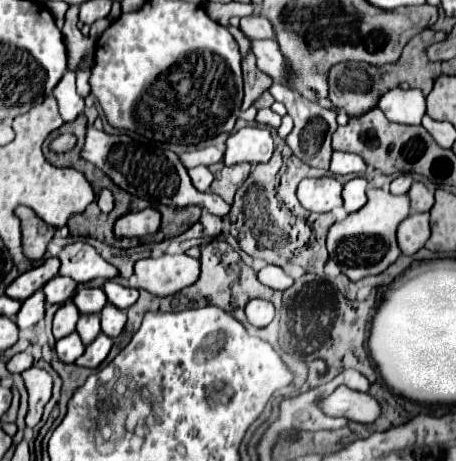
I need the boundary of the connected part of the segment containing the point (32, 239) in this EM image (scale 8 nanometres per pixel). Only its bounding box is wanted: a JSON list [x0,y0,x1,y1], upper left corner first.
[17,206,57,260]

